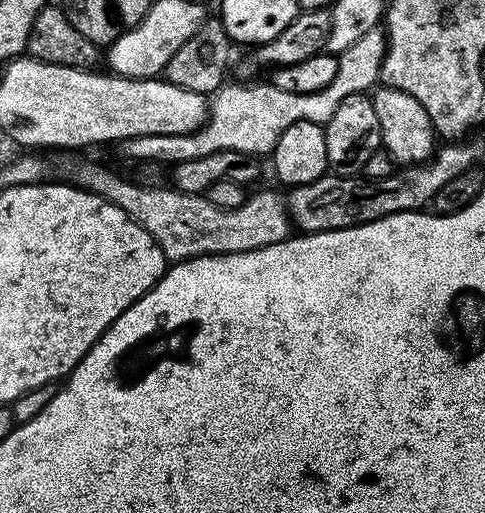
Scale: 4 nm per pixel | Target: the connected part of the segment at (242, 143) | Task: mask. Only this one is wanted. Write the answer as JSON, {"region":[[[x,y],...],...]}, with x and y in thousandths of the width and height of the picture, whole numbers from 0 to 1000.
{"region":[[[784,49],[765,55],[765,62],[748,62],[748,70],[740,70],[724,94],[699,107],[699,140],[691,140],[691,156],[682,156],[666,179],[610,183],[584,179],[559,164],[505,170],[466,164],[454,168],[429,193],[427,228],[408,253],[398,253],[392,261],[262,269],[247,279],[245,292],[262,306],[285,308],[291,316],[348,316],[346,320],[410,312],[410,304],[435,304],[435,296],[454,292],[482,292],[524,304],[561,302],[575,265],[584,265],[600,242],[678,238],[682,226],[691,226],[691,211],[699,211],[715,187],[767,177],[786,148],[796,80],[794,60]]]}

